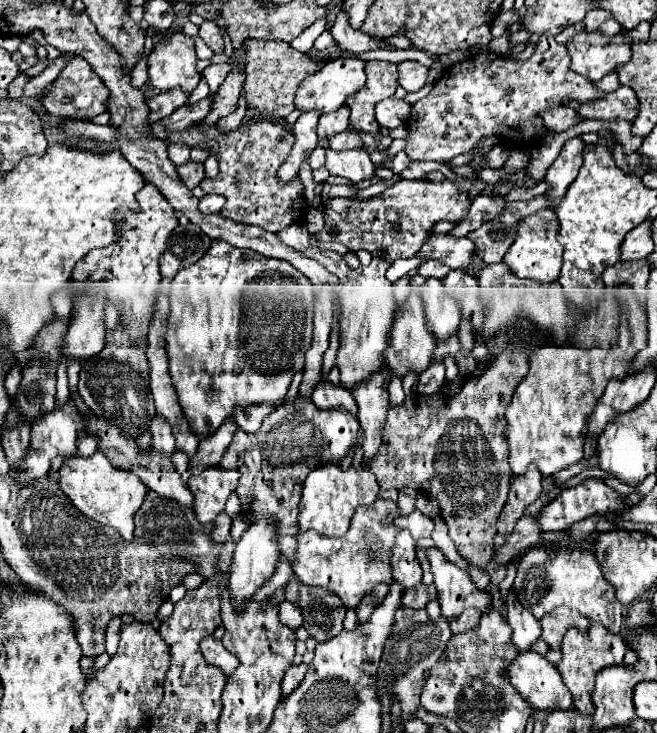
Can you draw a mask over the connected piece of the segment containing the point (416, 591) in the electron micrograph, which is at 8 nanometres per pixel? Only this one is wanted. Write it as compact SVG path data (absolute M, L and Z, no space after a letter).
M418 584L418 586L412 586L412 588L404 590L404 594L402 594L402 606L424 608L426 602L430 602L434 598L436 598L436 588L432 584L430 586Z

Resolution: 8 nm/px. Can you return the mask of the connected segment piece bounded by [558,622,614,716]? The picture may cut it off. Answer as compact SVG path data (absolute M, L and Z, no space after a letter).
M600 623L590 624L588 632L580 632L578 628L570 628L564 638L562 638L562 660L558 662L558 670L564 678L564 684L568 686L572 700L574 700L574 708L588 716L594 712L594 704L592 704L592 692L594 692L594 680L596 674L614 664L614 656L612 656L611 647L608 645L606 638L609 631Z

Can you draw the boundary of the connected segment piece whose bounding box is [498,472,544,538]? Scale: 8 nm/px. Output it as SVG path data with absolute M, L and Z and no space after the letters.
M524 472L522 476L512 474L508 502L498 520L498 534L504 538L512 534L516 522L522 518L524 508L530 506L542 492L542 474L540 472Z

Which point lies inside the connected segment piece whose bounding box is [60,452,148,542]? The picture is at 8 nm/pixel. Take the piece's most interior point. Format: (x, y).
(109, 496)

